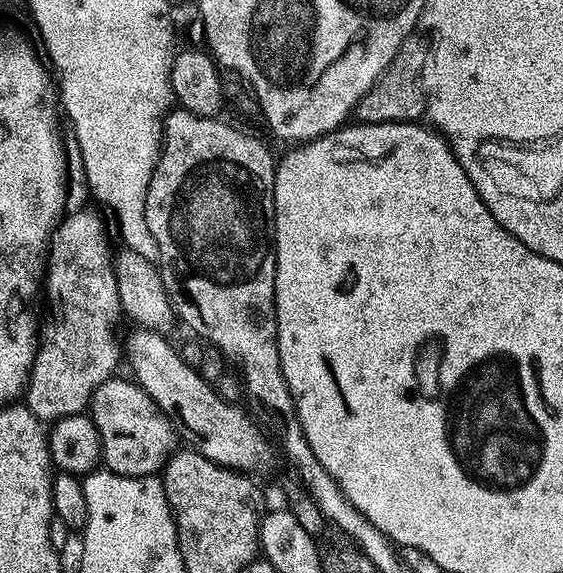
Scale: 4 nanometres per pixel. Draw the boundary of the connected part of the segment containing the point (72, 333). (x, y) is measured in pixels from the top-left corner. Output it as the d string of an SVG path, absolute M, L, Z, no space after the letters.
M79 210L76 214L68 213L55 227L55 233L52 235L49 243L49 257L45 267L45 298L47 294L47 322L42 323L39 344L35 352L35 360L31 363L31 377L28 378L25 387L25 405L31 409L39 421L44 424L53 424L59 418L82 414L91 405L91 397L97 392L97 388L108 378L116 373L115 370L121 366L121 338L115 335L115 325L121 319L121 300L117 296L117 276L115 275L115 260L111 242L107 239L107 226L103 223L103 218L95 210Z

